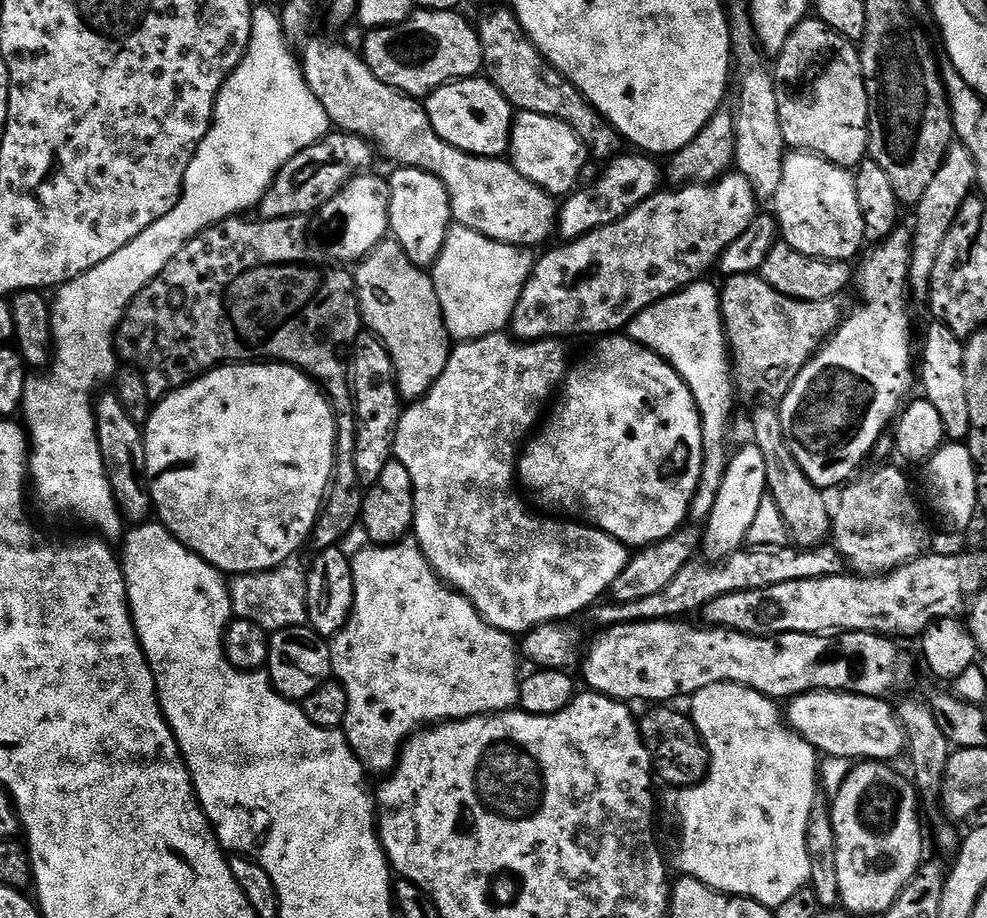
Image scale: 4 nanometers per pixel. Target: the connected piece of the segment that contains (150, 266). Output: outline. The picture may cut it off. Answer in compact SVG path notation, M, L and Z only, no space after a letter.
M253 7L248 49L241 58L240 65L228 75L228 81L216 95L212 129L196 148L194 158L184 175L180 201L176 203L174 210L170 210L166 218L158 218L154 226L142 230L138 238L126 242L126 246L122 246L118 254L110 254L106 262L68 281L57 291L60 293L56 300L54 296L51 301L54 355L47 371L29 375L22 405L22 424L30 441L30 488L34 493L35 503L37 500L50 515L73 516L74 519L89 524L93 528L89 529L105 541L119 541L126 531L126 521L120 515L120 508L110 490L110 482L102 462L102 450L98 450L94 393L103 380L111 381L118 371L116 327L124 317L124 311L146 285L158 278L162 270L166 270L170 258L174 258L174 254L182 250L187 240L193 240L212 224L247 213L247 208L255 209L282 170L282 166L286 166L286 162L290 162L294 154L306 150L306 146L314 146L314 142L321 140L330 131L326 110L322 110L322 102L314 98L310 86L304 80L301 61L297 55L295 58L288 47L290 42L284 35L280 12L272 8Z

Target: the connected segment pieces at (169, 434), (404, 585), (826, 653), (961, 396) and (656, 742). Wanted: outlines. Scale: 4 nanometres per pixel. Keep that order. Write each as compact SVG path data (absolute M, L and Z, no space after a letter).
M241 362L225 364L205 372L185 388L168 393L153 407L148 421L143 424L146 462L144 479L148 493L152 495L152 506L159 523L169 528L194 554L198 554L221 574L241 576L247 572L265 572L289 563L288 560L300 547L309 543L320 509L326 503L330 485L336 470L336 416L331 403L319 383L307 372L293 368L290 364L275 362Z
M401 542L399 544L369 543L368 548L361 550L357 556L351 557L352 577L356 587L356 605L352 608L352 616L347 626L336 636L331 637L332 649L332 676L344 685L348 709L344 719L344 737L350 742L354 754L358 757L369 773L380 772L387 774L396 766L400 759L400 750L405 740L421 726L443 724L446 720L465 720L468 716L490 716L494 712L506 712L517 707L520 699L520 682L522 671L516 665L518 660L518 640L511 632L503 632L486 621L478 614L478 610L462 592L449 588L439 574L432 569L430 562L422 554L420 545L415 542Z
M669 618L667 620L646 620L643 624L615 624L613 628L603 629L599 633L600 637L597 638L596 641L593 642L592 645L587 645L586 651L582 656L582 665L584 664L584 680L589 689L593 692L601 692L604 696L613 696L616 700L623 700L625 702L633 702L632 700L652 700L648 702L672 702L675 696L684 696L684 698L690 698L696 693L698 690L706 690L710 686L714 686L715 684L741 684L742 686L746 686L747 688L753 688L754 690L758 690L764 696L771 696L773 700L777 702L787 702L792 699L794 696L801 696L803 692L849 692L850 694L854 694L855 696L875 696L877 698L887 697L889 694L887 692L892 692L895 688L904 688L908 683L912 680L912 660L907 656L906 653L903 652L902 649L899 648L897 641L895 639L889 638L887 636L877 636L875 632L837 632L835 634L825 634L823 636L819 636L818 634L778 634L777 636L751 636L750 634L746 634L745 632L735 632L734 630L730 630L729 628L714 628L711 626L699 626L700 628L695 628L694 625L688 624L692 622L681 622L676 618Z
M939 322L924 332L924 349L918 352L918 384L924 387L923 399L929 400L942 417L944 435L949 441L964 442L970 430L970 405L966 399L966 377L962 375L964 340L950 330L950 326Z
M652 706L648 713L639 717L638 723L644 738L644 744L652 756L652 770L657 777L660 776L672 787L672 790L682 788L693 788L694 785L704 781L708 775L708 748L700 736L700 731L696 729L696 723L692 720L687 711L679 712L676 706Z

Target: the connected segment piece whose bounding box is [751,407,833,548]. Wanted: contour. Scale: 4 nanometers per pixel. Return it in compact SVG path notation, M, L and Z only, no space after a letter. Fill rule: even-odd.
M756 408L752 412L752 436L751 439L762 450L766 461L766 482L768 483L768 495L781 511L785 526L788 527L788 535L801 548L815 548L823 545L832 534L832 513L830 500L825 493L798 466L798 458L790 454L790 446L786 446L786 434L782 434L782 422L779 411L772 408Z

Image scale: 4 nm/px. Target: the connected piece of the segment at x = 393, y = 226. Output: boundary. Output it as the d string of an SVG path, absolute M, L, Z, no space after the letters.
M417 168L395 169L392 177L387 177L388 185L388 226L391 239L410 258L415 268L431 269L442 254L442 246L448 231L454 227L450 198L444 183L429 172Z

